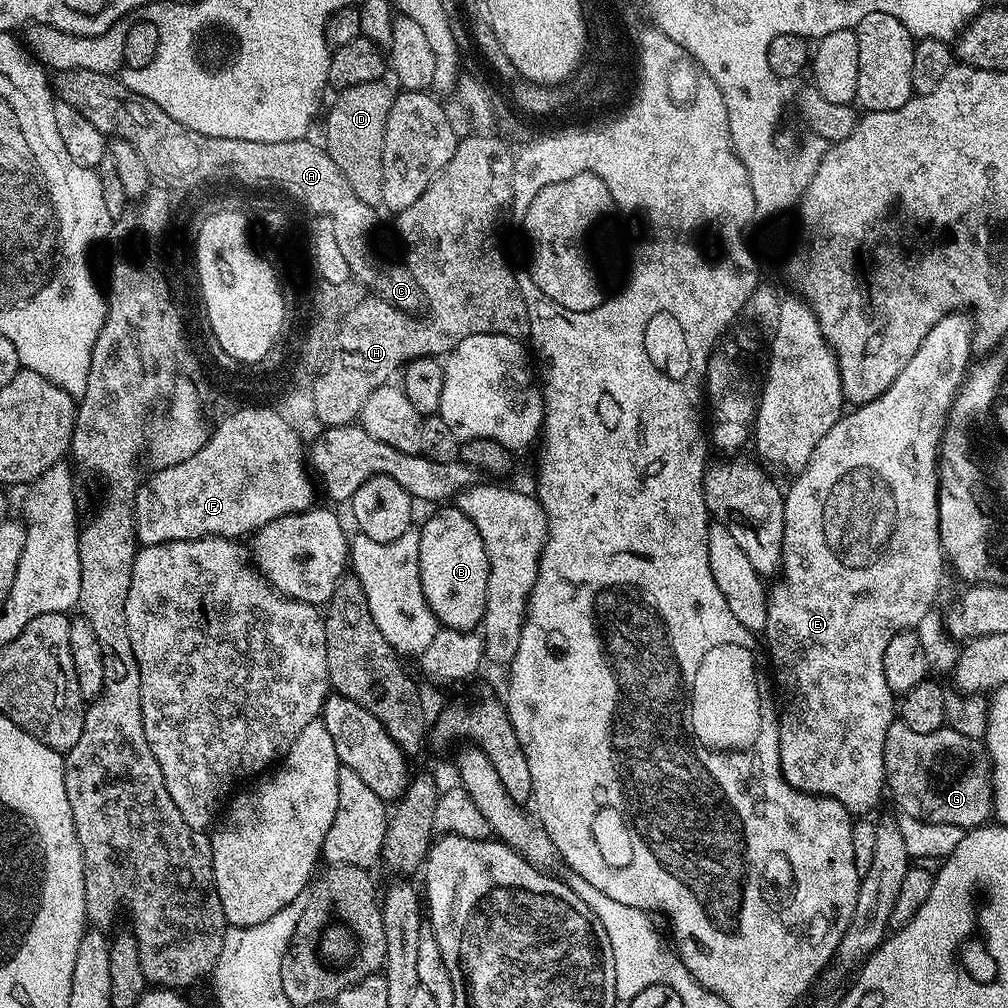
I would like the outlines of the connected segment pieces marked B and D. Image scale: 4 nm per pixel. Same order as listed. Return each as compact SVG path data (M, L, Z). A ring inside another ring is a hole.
M444 506L439 510L441 512L434 513L422 527L420 577L428 605L441 625L466 632L475 629L484 619L490 578L488 550L478 526L459 507Z
M384 80L362 82L358 86L339 89L336 101L328 112L328 122L323 125L328 139L327 151L337 163L346 180L360 198L369 201L372 192L384 185L384 143L386 124L392 113L394 91Z

